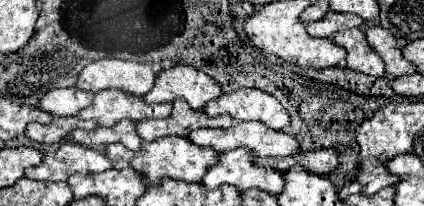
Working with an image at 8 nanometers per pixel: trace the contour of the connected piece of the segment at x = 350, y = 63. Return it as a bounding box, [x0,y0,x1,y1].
[332,28,384,76]

